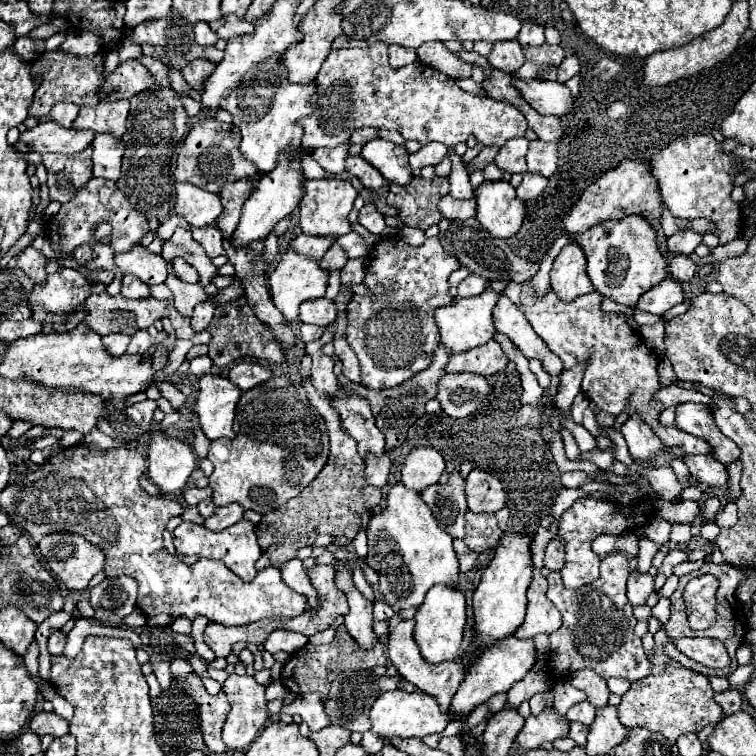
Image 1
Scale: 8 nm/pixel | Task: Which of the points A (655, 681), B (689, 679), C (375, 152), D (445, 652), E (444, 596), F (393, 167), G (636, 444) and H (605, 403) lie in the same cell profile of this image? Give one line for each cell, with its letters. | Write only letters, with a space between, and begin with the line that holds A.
A B
C F
D E
G
H

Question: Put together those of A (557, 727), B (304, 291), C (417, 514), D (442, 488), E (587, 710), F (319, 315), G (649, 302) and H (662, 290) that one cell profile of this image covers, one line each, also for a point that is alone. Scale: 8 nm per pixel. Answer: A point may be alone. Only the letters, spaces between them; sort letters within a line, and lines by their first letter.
A
B
C
D
E
F
G H

